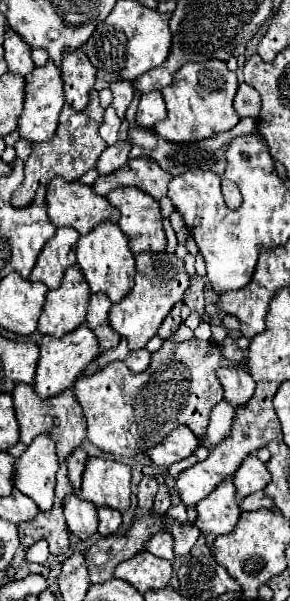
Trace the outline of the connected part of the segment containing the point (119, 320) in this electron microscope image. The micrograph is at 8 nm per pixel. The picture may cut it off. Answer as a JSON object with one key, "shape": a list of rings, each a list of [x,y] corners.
{"shape":[[[139,253],[135,255],[135,261],[137,261],[137,275],[135,275],[133,291],[121,303],[109,309],[109,325],[123,339],[127,339],[131,351],[143,349],[147,341],[157,335],[159,325],[173,309],[173,305],[183,299],[183,293],[189,287],[189,275],[185,273],[183,259],[177,259],[175,255]]]}

